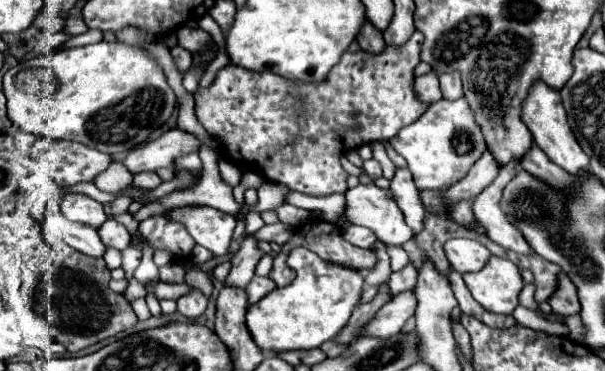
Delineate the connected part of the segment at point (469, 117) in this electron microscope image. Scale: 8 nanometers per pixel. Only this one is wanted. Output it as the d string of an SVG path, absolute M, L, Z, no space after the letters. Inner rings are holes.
M465 96L457 100L443 98L431 104L417 122L409 124L395 138L391 138L391 146L407 160L407 168L421 190L451 188L469 172L487 148L483 132L475 122L475 112L467 104Z

